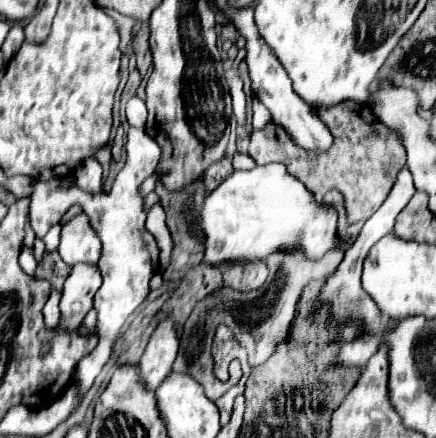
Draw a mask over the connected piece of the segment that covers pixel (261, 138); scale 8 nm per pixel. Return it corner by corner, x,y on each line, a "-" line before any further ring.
340,102
328,110
314,110
326,126
334,134
334,144
326,152
310,152
298,148
280,126
270,126
260,132
252,132
250,140
250,156
256,164
268,162
282,162
286,164
288,172
302,180
314,196
324,198
329,190
336,189
344,196
344,205
348,212
352,212
352,222
368,220
386,200
398,170
406,164
406,152
398,136
392,136
390,128
380,124
370,108
360,108
354,102

